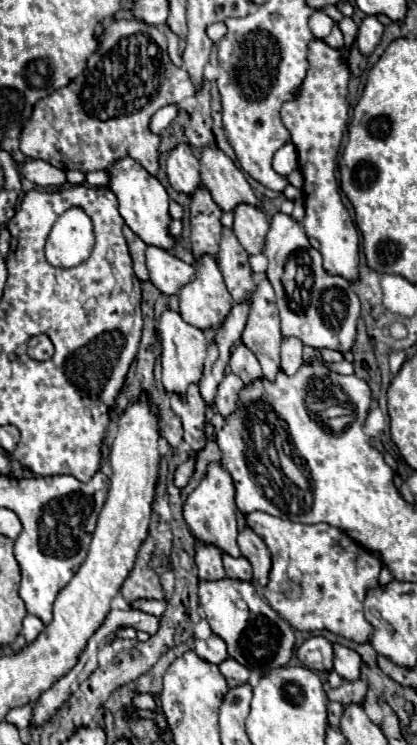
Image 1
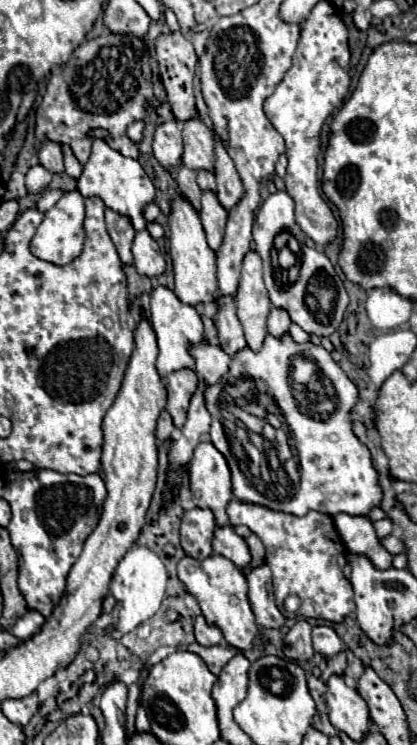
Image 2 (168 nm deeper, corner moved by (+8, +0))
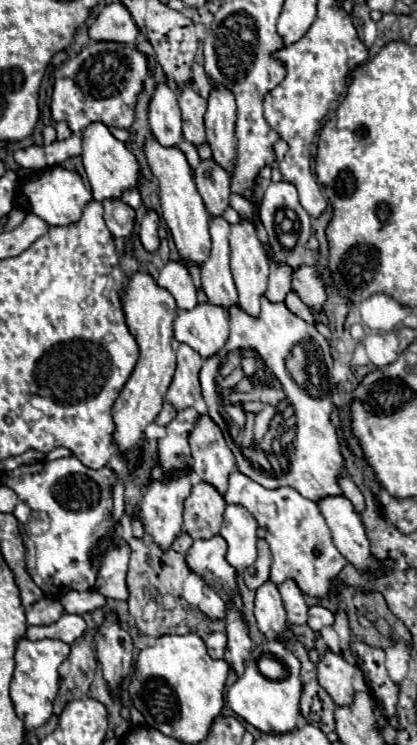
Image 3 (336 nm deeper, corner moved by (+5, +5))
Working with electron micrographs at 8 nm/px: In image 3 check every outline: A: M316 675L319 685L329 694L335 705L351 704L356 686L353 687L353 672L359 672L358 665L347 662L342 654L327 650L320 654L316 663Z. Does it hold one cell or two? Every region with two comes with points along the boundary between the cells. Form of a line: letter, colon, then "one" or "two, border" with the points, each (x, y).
A: one

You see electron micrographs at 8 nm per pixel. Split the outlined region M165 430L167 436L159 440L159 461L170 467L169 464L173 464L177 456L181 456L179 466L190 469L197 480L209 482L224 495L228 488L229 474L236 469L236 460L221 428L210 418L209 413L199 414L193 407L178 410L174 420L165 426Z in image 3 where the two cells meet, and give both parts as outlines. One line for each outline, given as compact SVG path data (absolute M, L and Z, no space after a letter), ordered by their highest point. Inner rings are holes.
M193 407L178 410L174 420L165 426L166 435L159 440L159 461L170 467L177 456L181 456L181 466L190 469L189 433L193 430L194 421L199 417L199 412Z
M209 413L200 414L189 433L189 467L197 480L209 482L221 495L228 488L228 478L236 469L236 460L221 428Z

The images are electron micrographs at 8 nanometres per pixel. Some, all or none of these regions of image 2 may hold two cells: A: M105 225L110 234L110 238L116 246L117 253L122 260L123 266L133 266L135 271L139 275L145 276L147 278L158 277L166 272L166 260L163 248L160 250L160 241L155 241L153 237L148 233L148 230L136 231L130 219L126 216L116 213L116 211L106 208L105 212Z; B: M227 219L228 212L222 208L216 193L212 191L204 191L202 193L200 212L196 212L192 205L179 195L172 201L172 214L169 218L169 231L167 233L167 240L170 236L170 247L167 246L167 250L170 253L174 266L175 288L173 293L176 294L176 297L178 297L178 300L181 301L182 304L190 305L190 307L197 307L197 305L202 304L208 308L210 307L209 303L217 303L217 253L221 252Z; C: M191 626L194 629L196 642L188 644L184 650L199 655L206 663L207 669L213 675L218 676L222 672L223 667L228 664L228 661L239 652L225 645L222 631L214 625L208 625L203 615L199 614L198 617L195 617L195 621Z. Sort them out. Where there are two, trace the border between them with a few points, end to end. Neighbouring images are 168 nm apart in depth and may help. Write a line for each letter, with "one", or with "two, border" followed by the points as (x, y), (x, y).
A: two, border (136, 231), (130, 248), (133, 265)
B: two, border (199, 212), (198, 216), (207, 244), (216, 254)
C: two, border (196, 642), (203, 646), (211, 646), (213, 644), (224, 645)

